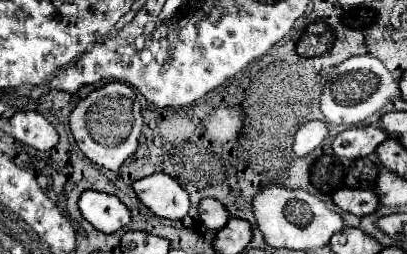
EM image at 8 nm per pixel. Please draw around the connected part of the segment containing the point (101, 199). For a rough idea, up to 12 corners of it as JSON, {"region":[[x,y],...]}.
{"region":[[83,191],[79,211],[101,233],[131,223],[117,197]]}

